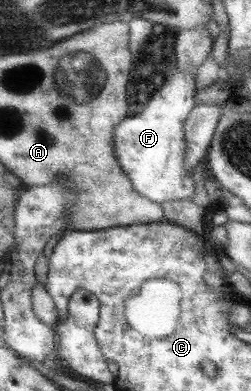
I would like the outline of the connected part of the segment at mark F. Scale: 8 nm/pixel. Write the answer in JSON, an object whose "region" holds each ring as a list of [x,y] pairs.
{"region":[[[174,69],[153,93],[143,111],[125,116],[113,130],[113,152],[119,168],[139,196],[155,204],[189,200],[193,196],[193,179],[185,171],[183,124],[195,105],[194,71]]]}

